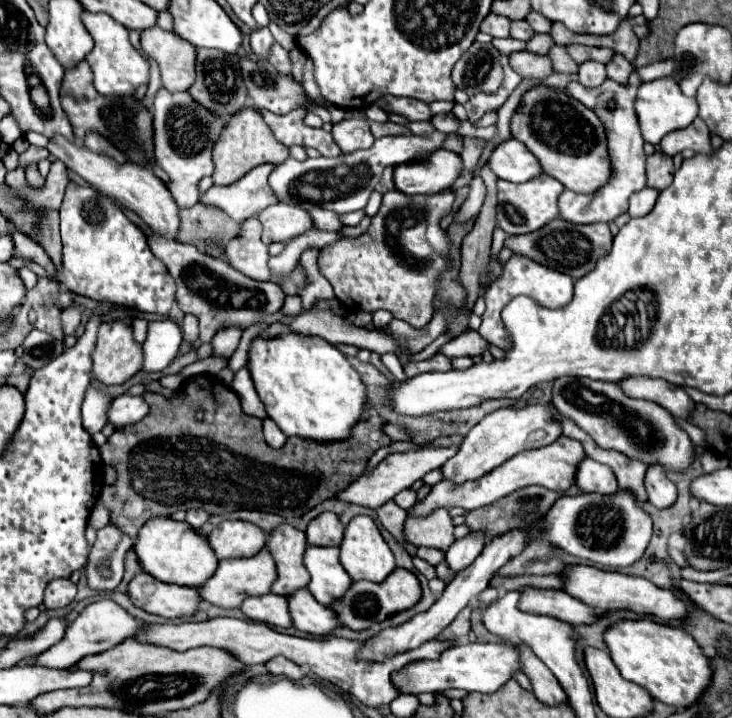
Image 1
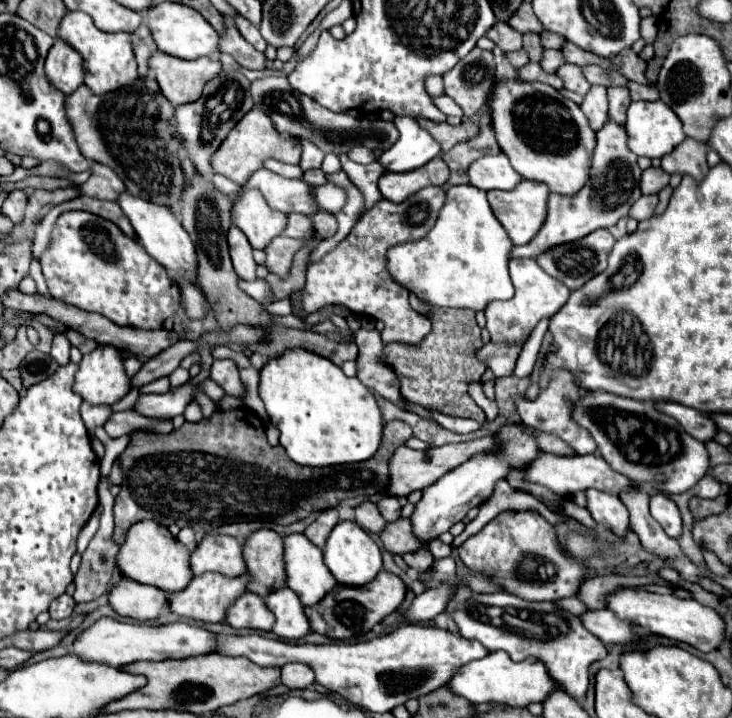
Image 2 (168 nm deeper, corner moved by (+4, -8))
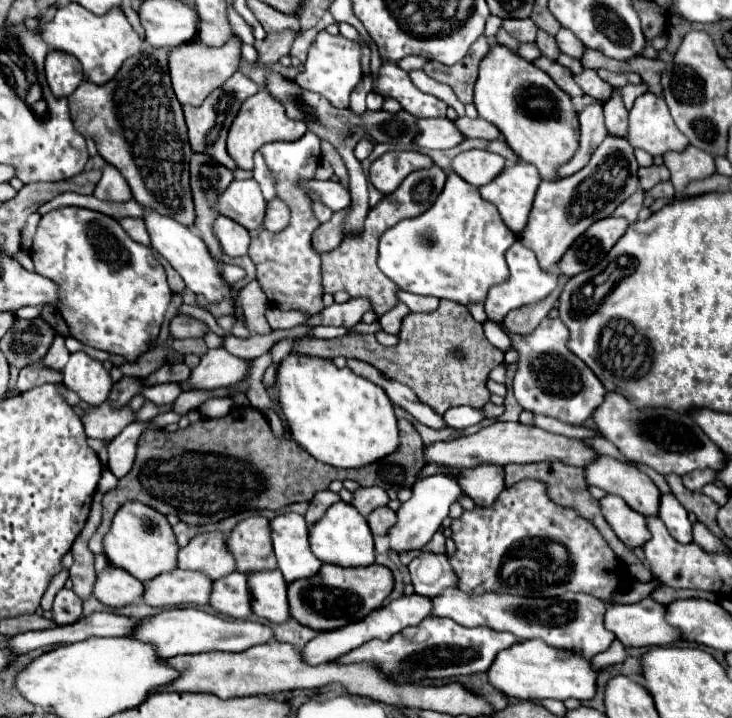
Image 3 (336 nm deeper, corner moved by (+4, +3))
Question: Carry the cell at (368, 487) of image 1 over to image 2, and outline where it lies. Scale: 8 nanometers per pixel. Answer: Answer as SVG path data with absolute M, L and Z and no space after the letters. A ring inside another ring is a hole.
M481 437L481 439L475 439L475 441L451 443L451 445L443 445L443 447L433 447L433 449L427 449L427 451L415 451L415 449L409 449L409 447L399 447L395 451L395 455L391 457L391 463L389 463L389 471L391 471L389 495L405 497L415 489L425 489L427 485L435 483L435 479L441 479L441 475L451 471L451 467L459 467L459 463L465 463L467 459L471 459L471 455L477 455L479 451L491 451L489 449L491 445L495 447L495 439Z

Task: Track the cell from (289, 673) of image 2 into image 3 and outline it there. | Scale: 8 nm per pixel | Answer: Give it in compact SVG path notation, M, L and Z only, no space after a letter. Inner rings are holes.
M411 594L411 596L401 596L397 600L391 600L387 606L371 612L365 620L359 620L355 624L349 624L349 626L343 626L343 628L337 628L337 630L331 630L331 632L323 632L319 634L317 638L313 638L311 642L307 642L303 648L301 648L301 658L307 662L307 664L323 664L323 662L331 662L335 658L339 658L341 654L373 640L373 638L381 638L381 640L387 640L391 638L395 632L401 632L403 628L407 626L415 626L419 624L423 618L427 618L433 610L433 602L429 596L421 596L421 594Z

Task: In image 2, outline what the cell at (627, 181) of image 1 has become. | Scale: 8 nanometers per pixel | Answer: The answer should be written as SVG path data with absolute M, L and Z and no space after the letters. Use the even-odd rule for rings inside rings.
M609 121L597 135L597 147L595 147L593 159L591 159L589 183L585 183L583 191L579 191L571 197L551 193L549 201L547 201L547 217L545 217L543 227L527 245L513 247L511 257L535 259L539 253L549 251L549 247L573 243L573 241L593 233L595 229L615 225L621 217L625 217L629 213L631 205L641 197L639 177L641 177L641 169L637 167L637 157L627 147L625 129L621 125L615 125Z

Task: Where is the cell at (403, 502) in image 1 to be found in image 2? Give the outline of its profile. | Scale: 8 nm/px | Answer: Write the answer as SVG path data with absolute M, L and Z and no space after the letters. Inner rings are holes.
M385 497L385 499L381 499L381 501L377 503L377 509L379 509L379 513L381 513L387 521L395 521L395 519L399 519L401 505L399 505L399 501L397 501L395 497Z

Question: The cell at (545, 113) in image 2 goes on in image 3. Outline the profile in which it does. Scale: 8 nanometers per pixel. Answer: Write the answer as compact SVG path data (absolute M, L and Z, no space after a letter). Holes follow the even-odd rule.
M493 46L481 60L475 84L475 106L479 116L499 128L511 150L527 164L537 166L543 180L559 180L559 168L579 148L579 120L571 96L563 92L543 70L505 46Z

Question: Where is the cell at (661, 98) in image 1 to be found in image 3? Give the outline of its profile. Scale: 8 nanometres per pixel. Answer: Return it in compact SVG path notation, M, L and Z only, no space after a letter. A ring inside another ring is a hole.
M647 92L639 96L629 112L627 140L651 156L663 156L669 150L683 150L689 140L675 126L671 112L661 96Z

